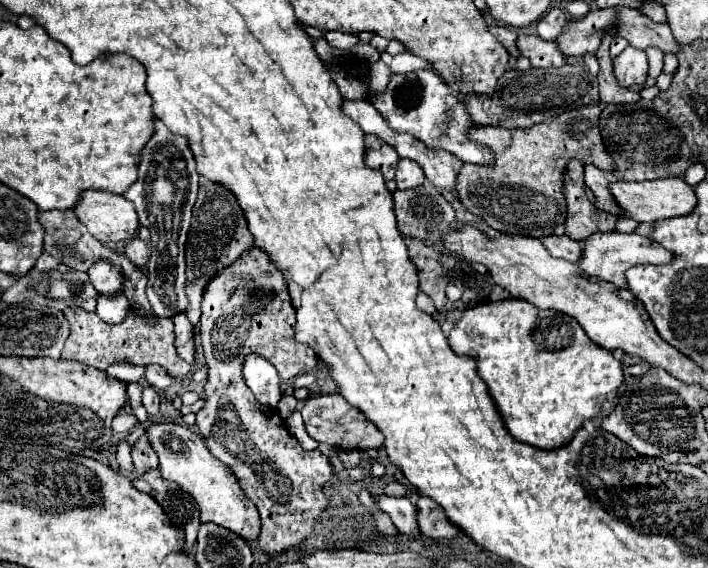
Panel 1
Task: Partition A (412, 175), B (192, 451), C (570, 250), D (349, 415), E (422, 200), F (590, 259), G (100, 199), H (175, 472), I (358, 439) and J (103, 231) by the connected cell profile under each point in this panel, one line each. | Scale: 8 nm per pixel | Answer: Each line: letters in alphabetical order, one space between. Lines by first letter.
A
B H
C
D I
E
F
G J

